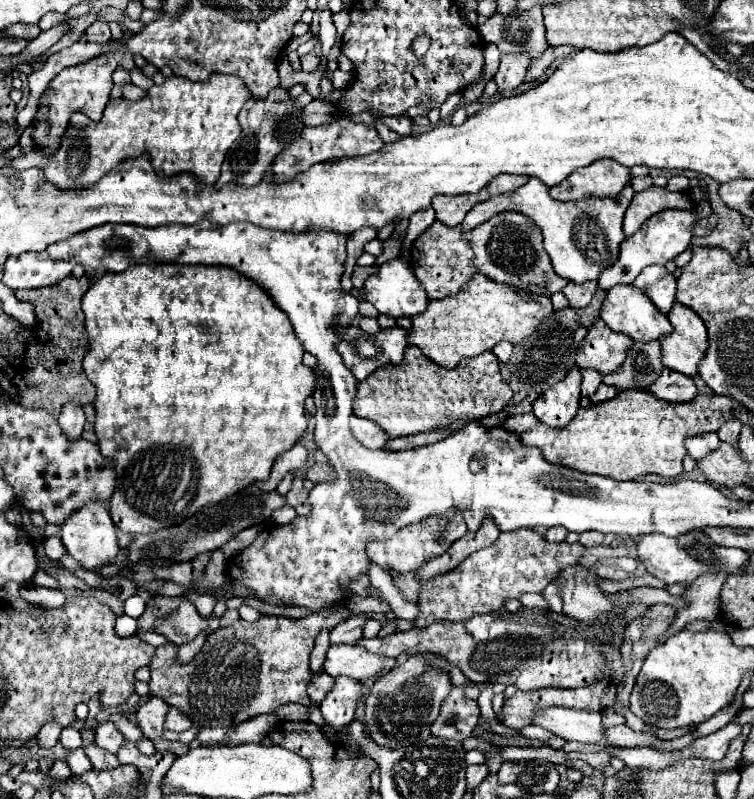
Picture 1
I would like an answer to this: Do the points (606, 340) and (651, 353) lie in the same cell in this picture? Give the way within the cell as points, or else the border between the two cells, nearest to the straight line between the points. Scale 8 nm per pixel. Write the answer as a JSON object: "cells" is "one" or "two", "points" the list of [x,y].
{"cells":"two","points":[[602,375],[618,372],[622,368],[623,362],[627,359],[627,354],[631,351],[635,342]]}

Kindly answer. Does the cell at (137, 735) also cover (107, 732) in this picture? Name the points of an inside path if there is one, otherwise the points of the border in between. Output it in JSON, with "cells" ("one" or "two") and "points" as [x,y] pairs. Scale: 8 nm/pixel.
{"cells":"two","points":[[106,719],[108,722],[113,722],[117,726],[117,728],[119,728],[120,732],[125,736],[125,738],[127,738],[128,742]]}

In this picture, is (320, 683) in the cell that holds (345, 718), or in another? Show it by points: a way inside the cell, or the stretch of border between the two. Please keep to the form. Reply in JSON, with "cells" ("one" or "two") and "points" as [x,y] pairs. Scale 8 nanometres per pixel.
{"cells":"two","points":[[318,706],[333,691],[333,686],[335,685],[335,678]]}

